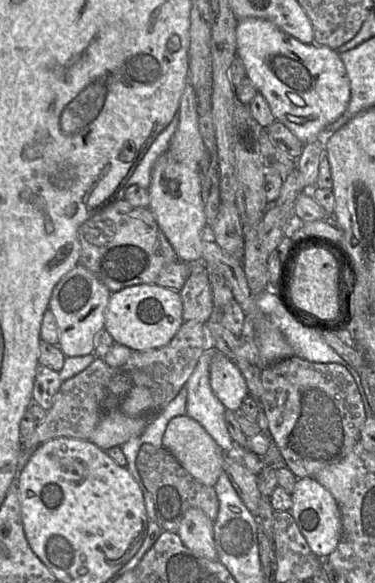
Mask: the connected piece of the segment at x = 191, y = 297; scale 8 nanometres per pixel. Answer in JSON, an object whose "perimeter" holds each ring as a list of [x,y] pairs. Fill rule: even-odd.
{"perimeter":[[[204,263],[187,264],[191,265],[191,274],[179,291],[183,319],[206,324],[213,316],[213,296],[207,268]]]}

